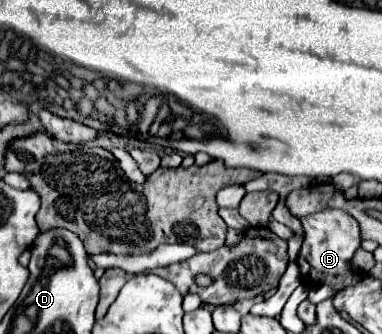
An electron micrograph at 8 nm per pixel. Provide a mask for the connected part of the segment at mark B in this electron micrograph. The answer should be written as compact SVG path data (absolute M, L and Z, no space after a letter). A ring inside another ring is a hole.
M327 209L327 211L303 217L301 223L305 227L305 241L297 257L297 265L303 279L317 279L319 283L331 285L335 294L345 289L347 285L359 283L361 275L351 269L351 257L361 245L357 219L351 219L351 215L345 211Z

